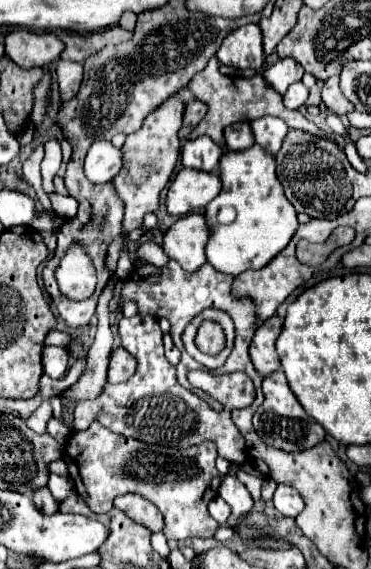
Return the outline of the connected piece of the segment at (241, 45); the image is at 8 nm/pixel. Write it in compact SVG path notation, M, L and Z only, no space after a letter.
M249 23L231 31L227 39L223 39L217 57L223 65L231 65L235 69L259 71L265 63L263 35L259 31L259 25Z

